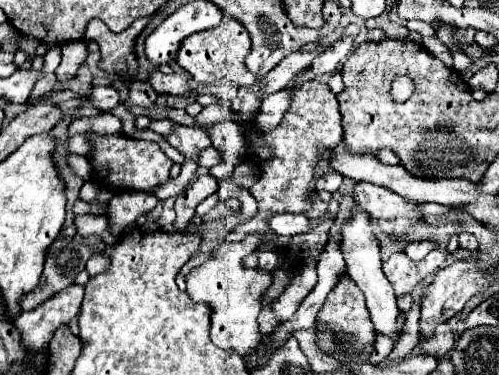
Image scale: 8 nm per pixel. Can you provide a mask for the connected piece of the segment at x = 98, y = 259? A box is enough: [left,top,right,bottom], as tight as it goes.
[86,253,108,275]

